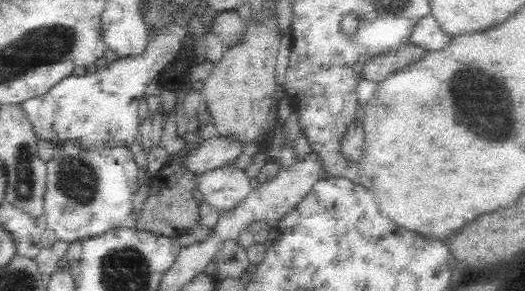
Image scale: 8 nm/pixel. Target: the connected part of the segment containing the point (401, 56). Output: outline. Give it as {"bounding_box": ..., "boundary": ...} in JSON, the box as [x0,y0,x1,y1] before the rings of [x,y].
{"bounding_box":[361,43,425,82],"boundary":[[[410,43],[396,50],[369,57],[361,75],[365,79],[381,82],[395,71],[404,69],[412,63],[418,63],[425,54],[424,47]]]}

